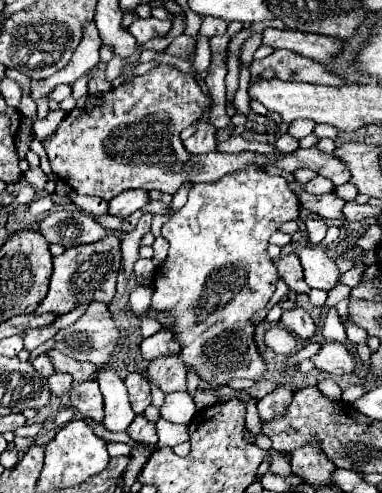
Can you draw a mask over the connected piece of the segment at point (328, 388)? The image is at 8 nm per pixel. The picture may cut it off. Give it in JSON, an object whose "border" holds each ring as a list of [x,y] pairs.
{"border":[[[320,380],[318,388],[330,400],[340,400],[342,398],[342,390],[340,390],[340,386],[334,380]]]}

